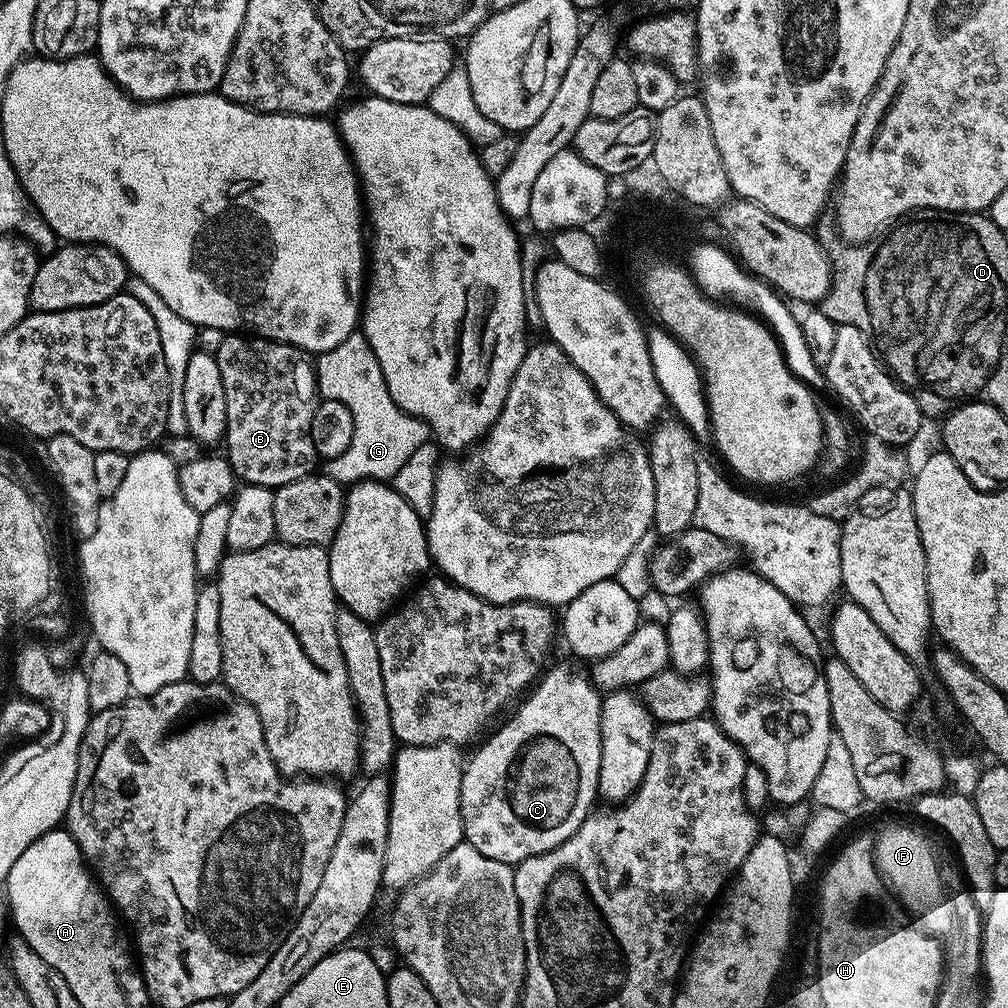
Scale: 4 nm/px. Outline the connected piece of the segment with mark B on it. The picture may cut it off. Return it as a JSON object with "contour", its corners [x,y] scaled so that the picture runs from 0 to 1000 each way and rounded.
{"contour":[[[226,331],[212,352],[216,367],[220,367],[220,383],[224,386],[224,427],[220,440],[226,443],[224,455],[235,477],[273,486],[296,474],[311,471],[315,464],[315,453],[308,423],[312,419],[315,386],[313,366],[307,350],[275,337],[251,335],[246,331]]]}

